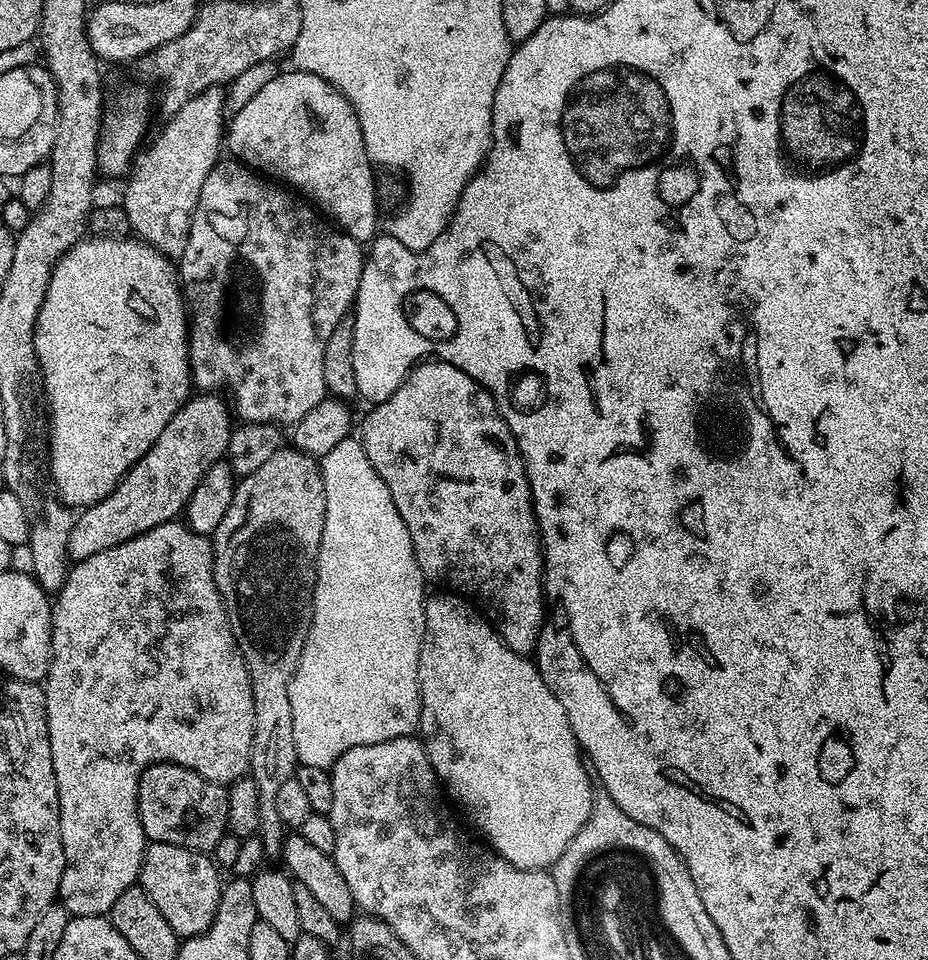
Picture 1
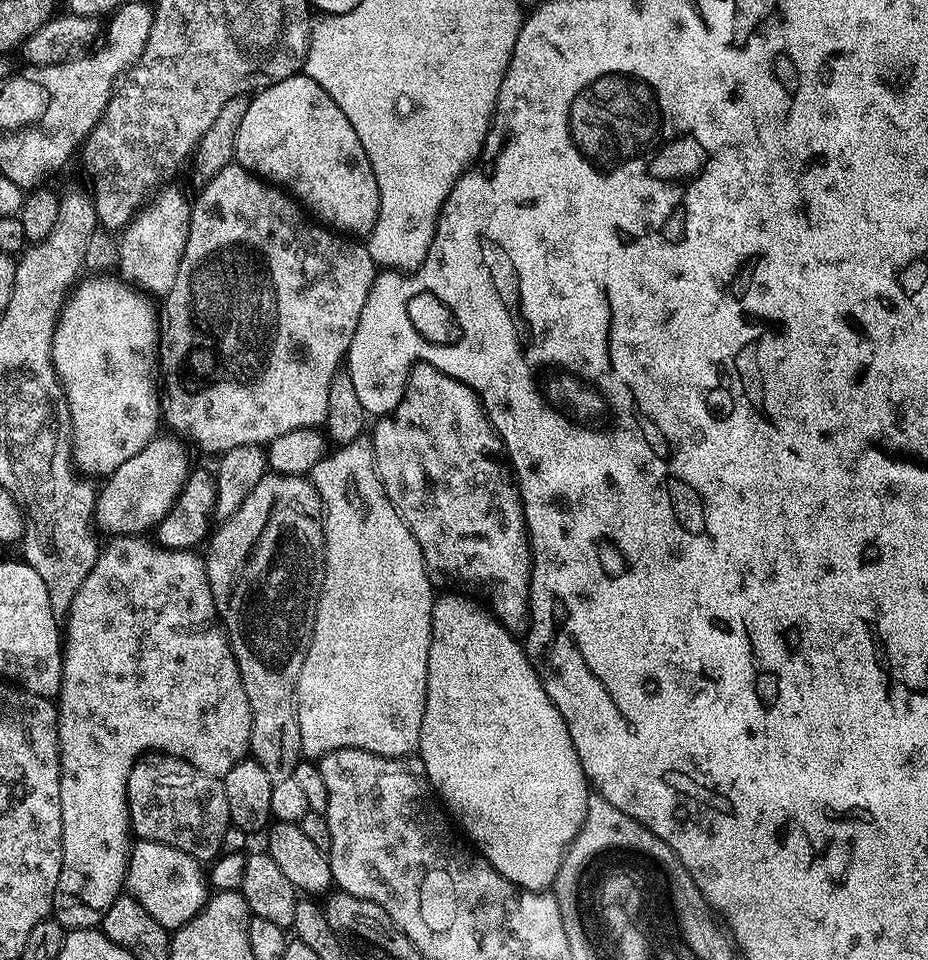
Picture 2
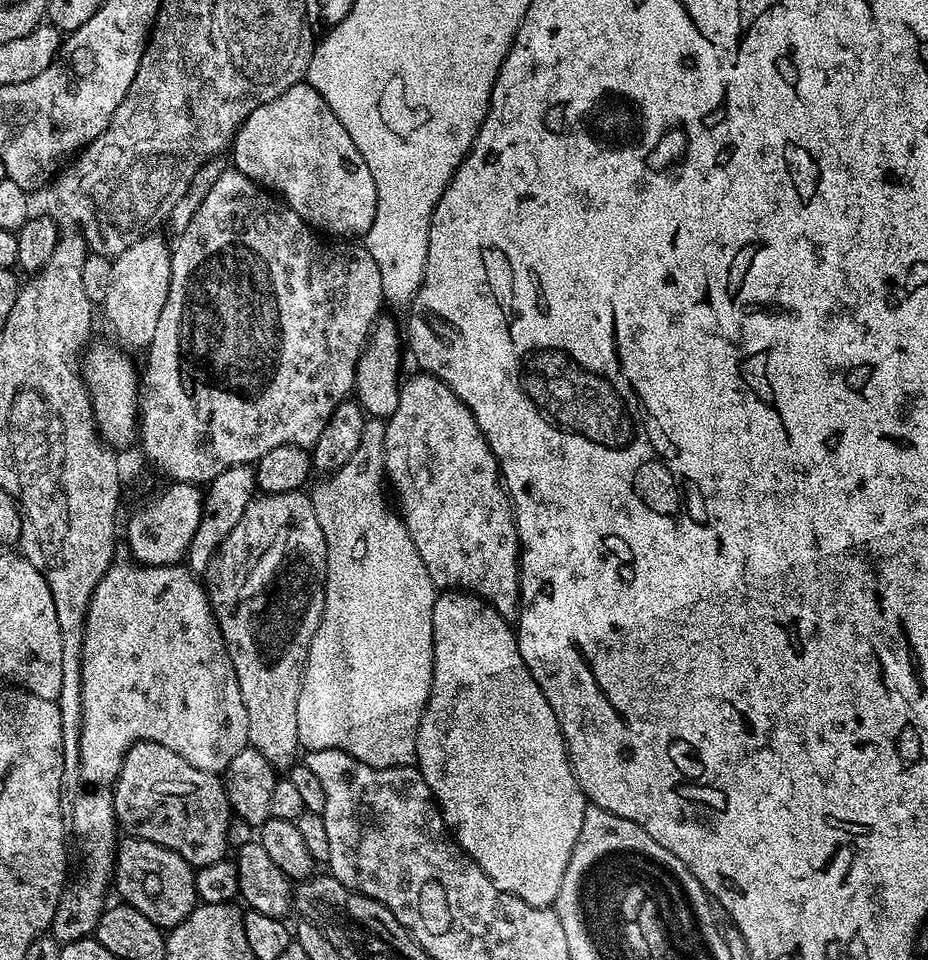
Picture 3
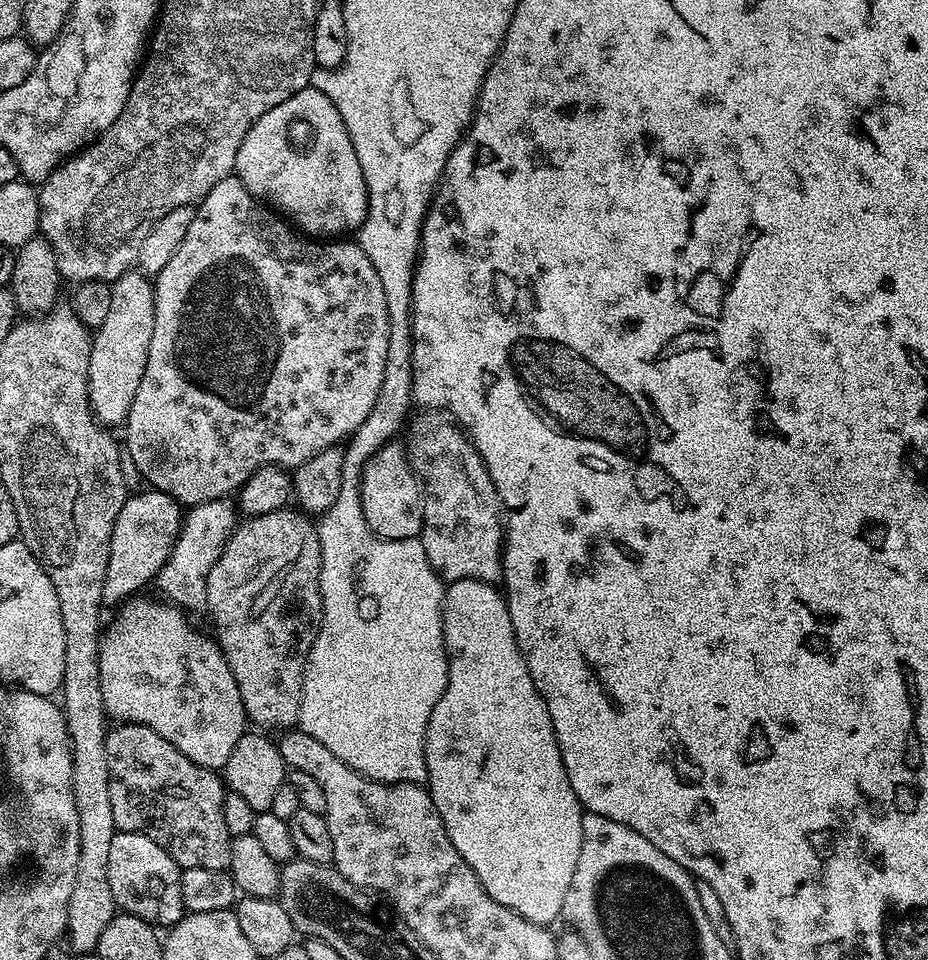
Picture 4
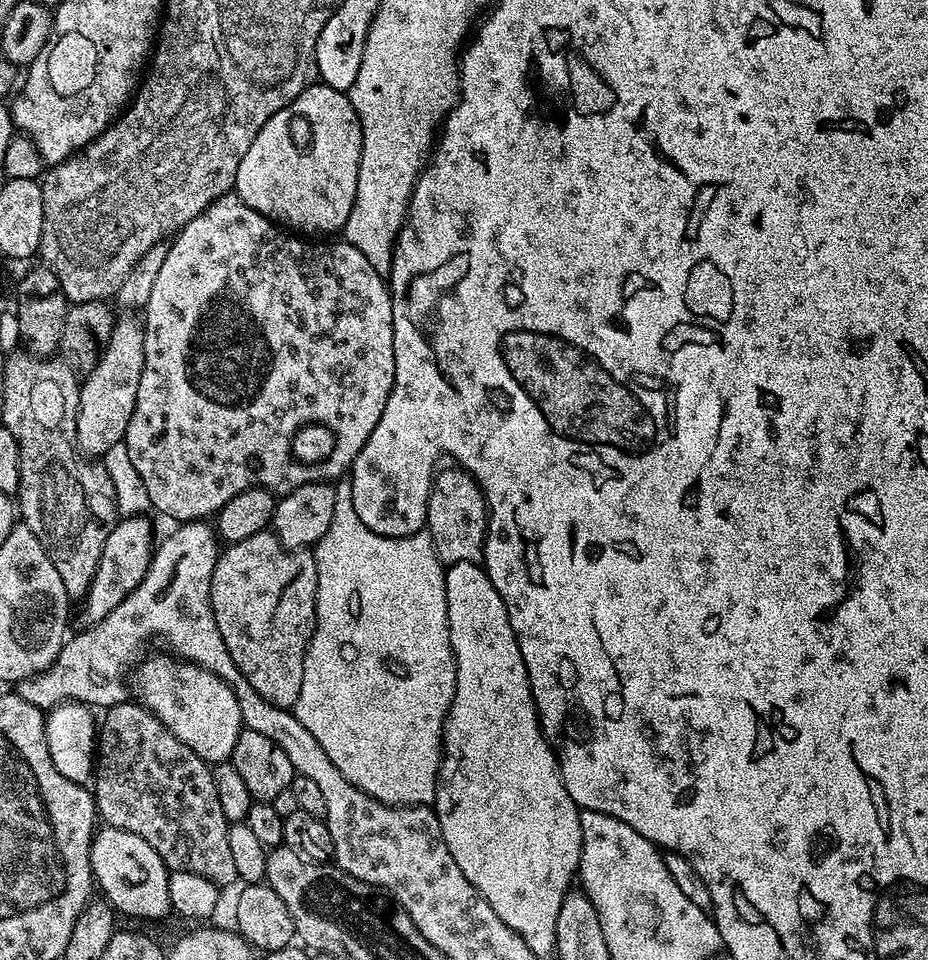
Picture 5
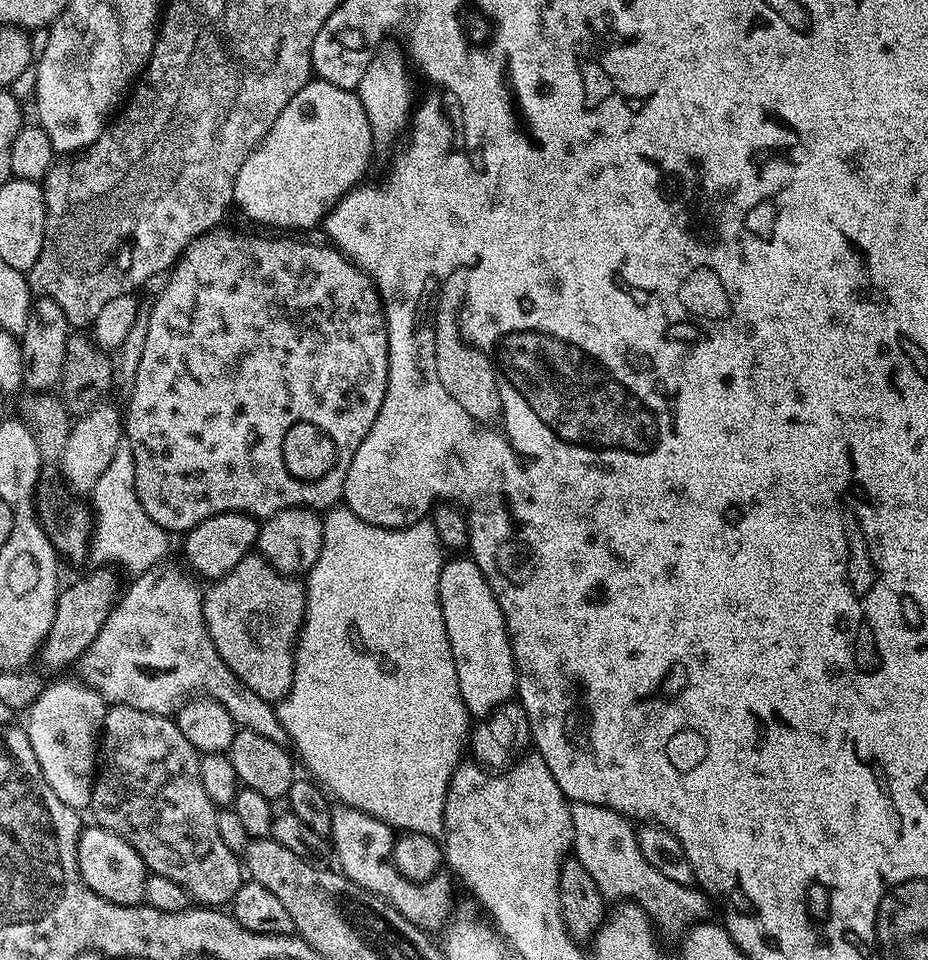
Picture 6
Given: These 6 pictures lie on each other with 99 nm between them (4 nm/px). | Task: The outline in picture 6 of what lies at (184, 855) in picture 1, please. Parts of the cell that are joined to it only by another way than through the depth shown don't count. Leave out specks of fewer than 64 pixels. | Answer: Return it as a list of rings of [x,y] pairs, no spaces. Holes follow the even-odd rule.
[[[99,826],[91,827],[81,831],[78,842],[78,870],[86,886],[90,886],[94,894],[115,904],[135,906],[145,903],[144,895],[150,873],[138,850],[130,846],[130,842],[126,842],[126,838],[119,832],[111,832]]]

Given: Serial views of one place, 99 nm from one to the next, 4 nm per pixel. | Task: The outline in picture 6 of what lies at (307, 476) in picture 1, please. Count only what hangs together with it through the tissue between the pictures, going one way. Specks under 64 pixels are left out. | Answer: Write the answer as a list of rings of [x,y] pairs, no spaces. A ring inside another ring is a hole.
[[[249,554],[234,566],[220,580],[211,581],[204,593],[204,621],[206,630],[226,666],[244,684],[254,690],[263,700],[279,702],[286,693],[292,691],[292,679],[296,669],[296,642],[300,639],[300,630],[304,627],[306,610],[306,588],[297,577],[284,576],[270,562],[259,554]]]

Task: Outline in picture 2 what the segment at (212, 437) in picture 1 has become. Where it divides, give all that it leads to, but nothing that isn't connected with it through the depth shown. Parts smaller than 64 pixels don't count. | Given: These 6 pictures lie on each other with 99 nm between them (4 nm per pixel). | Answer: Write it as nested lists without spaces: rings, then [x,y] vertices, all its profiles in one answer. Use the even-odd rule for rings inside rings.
[[[172,434],[164,435],[157,435],[145,448],[138,450],[134,458],[122,462],[114,474],[107,476],[101,483],[104,485],[99,485],[94,524],[108,538],[151,533],[164,521],[166,514],[172,511],[180,491],[188,483],[190,465],[188,452],[184,449],[185,441]]]

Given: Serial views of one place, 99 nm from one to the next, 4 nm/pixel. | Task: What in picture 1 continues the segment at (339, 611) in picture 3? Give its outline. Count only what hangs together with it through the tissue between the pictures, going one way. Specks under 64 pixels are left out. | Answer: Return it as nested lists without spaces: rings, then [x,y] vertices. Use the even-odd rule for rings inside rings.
[[[349,438],[338,442],[330,454],[319,461],[320,473],[324,479],[324,497],[326,498],[326,514],[324,529],[320,539],[320,553],[316,559],[316,589],[312,595],[312,625],[308,628],[308,641],[300,655],[296,672],[290,682],[290,714],[294,718],[294,750],[300,764],[331,769],[336,759],[346,750],[354,750],[354,746],[370,746],[378,742],[386,742],[403,736],[416,736],[420,727],[420,683],[418,682],[418,658],[420,648],[424,645],[426,630],[426,581],[418,566],[418,558],[414,554],[414,546],[410,542],[410,534],[406,530],[406,522],[398,514],[398,506],[394,506],[394,498],[390,498],[390,490],[386,482],[370,466],[370,458],[366,458],[366,450],[359,439]]]

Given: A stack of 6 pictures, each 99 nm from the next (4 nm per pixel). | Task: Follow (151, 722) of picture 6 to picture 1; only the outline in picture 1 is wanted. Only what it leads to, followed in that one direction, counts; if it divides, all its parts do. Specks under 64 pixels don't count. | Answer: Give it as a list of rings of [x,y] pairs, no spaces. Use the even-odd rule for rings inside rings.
[[[177,764],[150,765],[138,782],[136,805],[144,835],[154,844],[173,844],[208,854],[215,849],[216,843],[229,831],[228,788],[223,784],[215,784],[212,780],[202,778],[202,774],[198,774],[186,766],[178,766]]]

